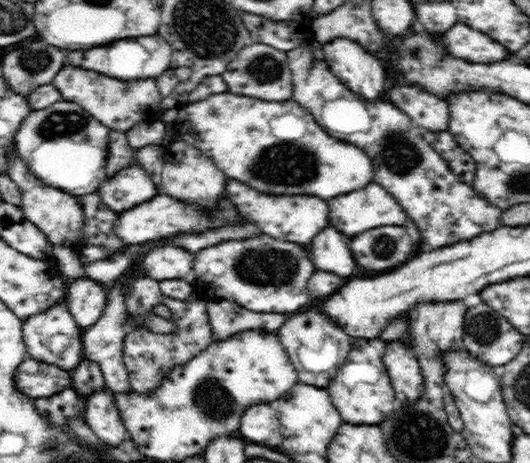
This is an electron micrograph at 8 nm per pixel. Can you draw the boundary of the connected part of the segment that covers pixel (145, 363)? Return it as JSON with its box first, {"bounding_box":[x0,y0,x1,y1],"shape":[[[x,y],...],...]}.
{"bounding_box":[124,293,215,393],"shape":[[[197,293],[190,294],[183,300],[165,298],[162,303],[172,310],[170,321],[175,325],[171,334],[159,334],[150,329],[134,329],[127,333],[124,340],[124,364],[128,370],[128,379],[136,393],[151,393],[159,388],[160,381],[172,372],[178,365],[184,365],[196,357],[200,351],[215,343],[212,336],[210,315],[208,315],[207,301]]]}

